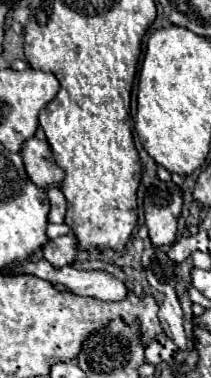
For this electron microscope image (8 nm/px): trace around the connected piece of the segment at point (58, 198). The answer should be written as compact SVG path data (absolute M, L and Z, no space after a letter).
M52 188L46 192L50 198L50 222L52 224L62 224L64 216L66 216L66 198L62 194L60 188Z

